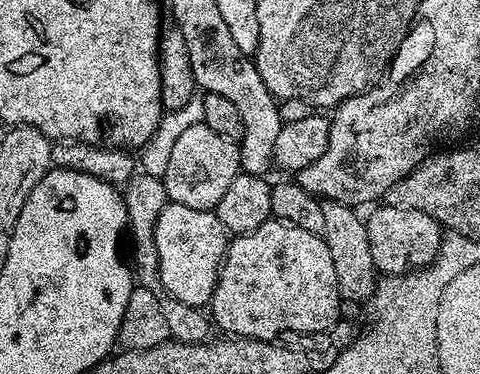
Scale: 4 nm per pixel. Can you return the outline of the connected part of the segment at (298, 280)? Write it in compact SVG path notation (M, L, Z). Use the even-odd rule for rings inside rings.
M273 217L264 223L258 229L254 229L254 233L246 233L245 235L235 236L229 242L228 251L224 255L224 262L220 265L220 275L216 279L214 285L214 293L210 304L210 319L217 327L220 326L225 336L235 337L237 339L261 339L261 340L279 340L287 331L297 331L300 335L311 336L315 332L327 332L334 328L341 318L340 302L342 296L338 289L338 273L334 273L334 260L330 257L330 249L326 245L323 234L315 235L306 229L298 229L289 223L282 223L279 219Z

